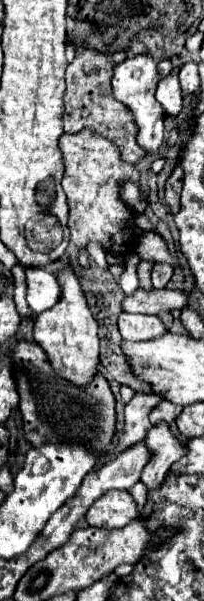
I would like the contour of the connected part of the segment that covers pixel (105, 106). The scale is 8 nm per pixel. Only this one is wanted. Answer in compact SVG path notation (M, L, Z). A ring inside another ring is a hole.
M77 47L75 61L67 67L67 91L65 91L65 111L63 111L63 127L65 133L77 133L84 128L92 129L97 135L103 135L113 145L119 147L123 161L137 163L145 153L135 141L137 129L133 129L133 117L129 117L129 109L121 105L109 85L113 77L113 61L105 53L97 53L93 49Z

